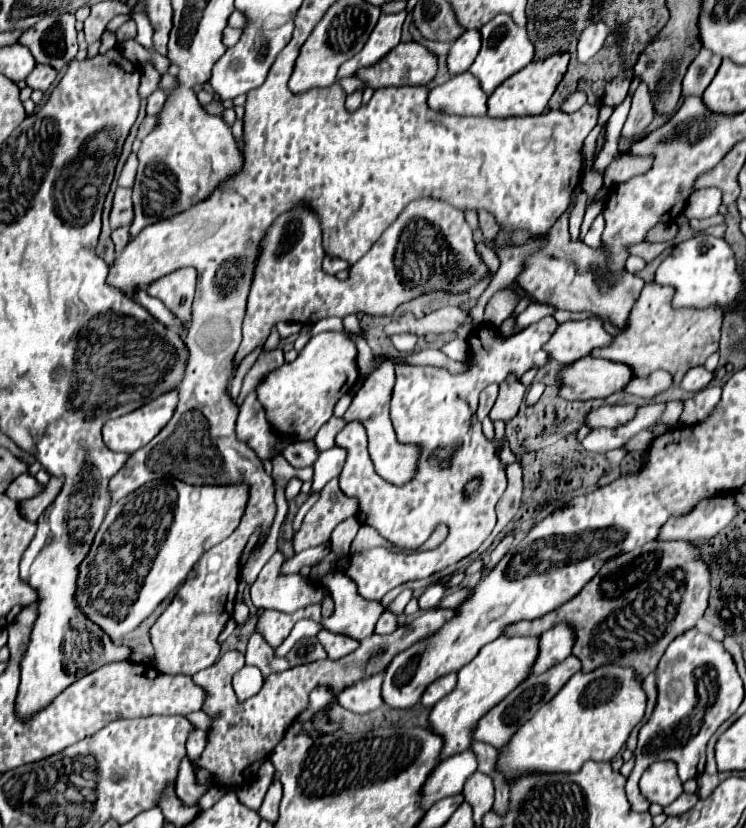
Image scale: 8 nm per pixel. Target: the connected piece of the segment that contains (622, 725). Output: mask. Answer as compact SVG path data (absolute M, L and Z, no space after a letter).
M605 664L593 672L577 672L561 688L561 692L547 702L531 720L527 720L507 744L507 750L499 754L497 770L503 772L505 780L513 780L525 772L575 772L583 762L609 762L625 746L631 730L641 722L647 706L647 696L643 690L643 678L633 668L623 668L619 664Z

